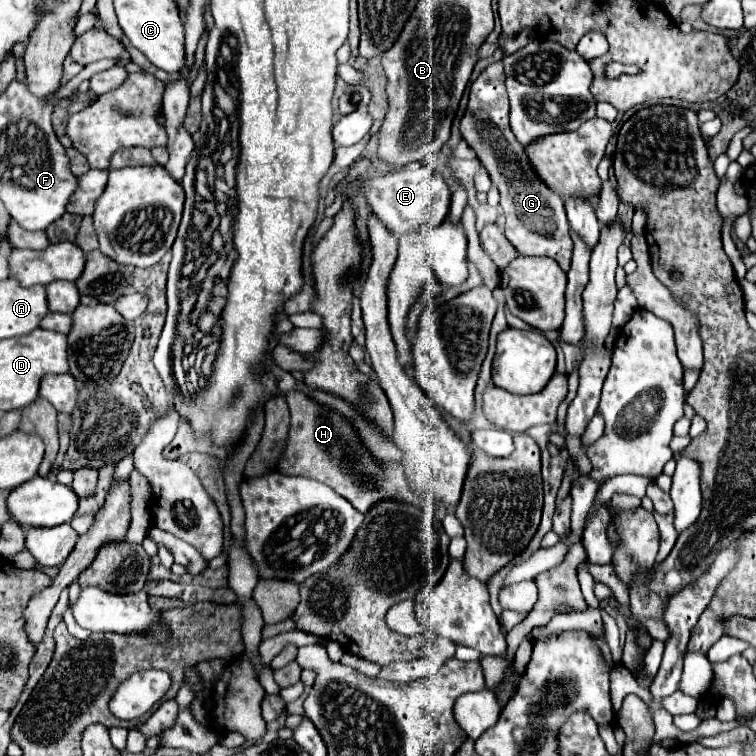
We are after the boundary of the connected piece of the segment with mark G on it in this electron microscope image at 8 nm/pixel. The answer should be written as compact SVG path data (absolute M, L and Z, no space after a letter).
M502 62L490 64L470 86L470 100L466 114L460 122L462 138L476 152L478 160L488 170L492 184L500 190L500 206L506 216L506 238L520 256L550 256L564 272L570 270L572 238L564 212L564 202L556 192L550 192L542 180L530 172L526 156L522 156L522 144L508 124L508 94L504 84Z

